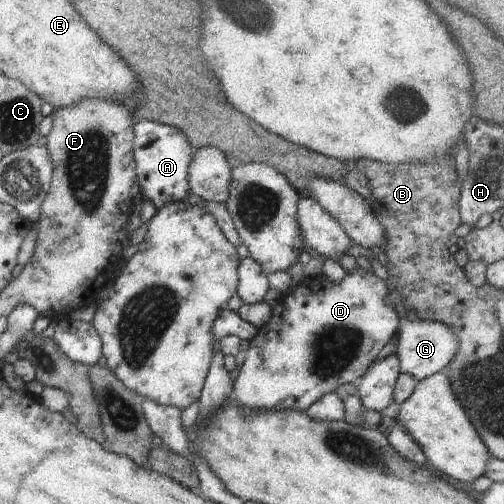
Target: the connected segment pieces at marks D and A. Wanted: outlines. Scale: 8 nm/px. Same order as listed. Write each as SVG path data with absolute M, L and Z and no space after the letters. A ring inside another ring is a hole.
M355 268L351 272L346 272L341 282L329 282L327 278L322 275L314 278L301 279L296 282L291 292L284 294L280 299L275 302L275 305L271 307L271 318L267 320L263 327L258 329L258 335L254 339L249 340L247 350L245 350L245 356L243 362L238 366L233 378L232 396L235 396L235 400L247 408L247 414L253 410L307 410L311 404L314 404L321 396L325 394L339 391L342 384L355 383L362 378L362 375L369 369L373 360L376 358L378 352L383 348L387 342L392 338L392 335L396 332L398 326L398 319L396 312L389 300L389 289L385 286L385 282L378 276L375 276L373 272L365 270L363 268Z
M146 119L136 122L134 132L134 154L142 197L153 202L157 211L174 203L188 201L192 192L189 188L188 171L196 149L189 144L187 136L171 125Z

